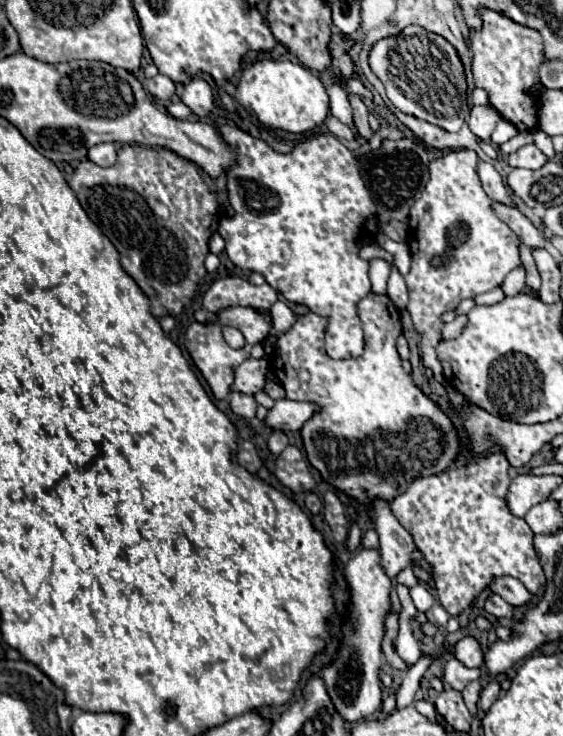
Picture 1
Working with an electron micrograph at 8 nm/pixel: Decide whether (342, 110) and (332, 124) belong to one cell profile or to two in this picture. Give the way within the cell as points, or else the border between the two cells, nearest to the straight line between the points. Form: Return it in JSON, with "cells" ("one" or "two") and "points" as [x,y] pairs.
{"cells":"two","points":[[329,115],[337,117],[337,119],[339,119],[341,123],[349,125],[349,127],[353,129],[353,135],[355,135],[356,140]]}

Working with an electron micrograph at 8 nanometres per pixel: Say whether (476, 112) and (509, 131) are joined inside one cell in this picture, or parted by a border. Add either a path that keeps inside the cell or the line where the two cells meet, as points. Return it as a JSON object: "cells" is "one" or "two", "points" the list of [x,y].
{"cells":"two","points":[[490,142],[491,135],[495,130],[495,127],[499,124],[499,121],[502,121],[502,119]]}

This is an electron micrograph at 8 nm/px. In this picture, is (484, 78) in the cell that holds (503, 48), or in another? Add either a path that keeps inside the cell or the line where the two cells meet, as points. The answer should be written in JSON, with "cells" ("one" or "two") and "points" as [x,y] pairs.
{"cells":"one","points":[[483,60]]}

